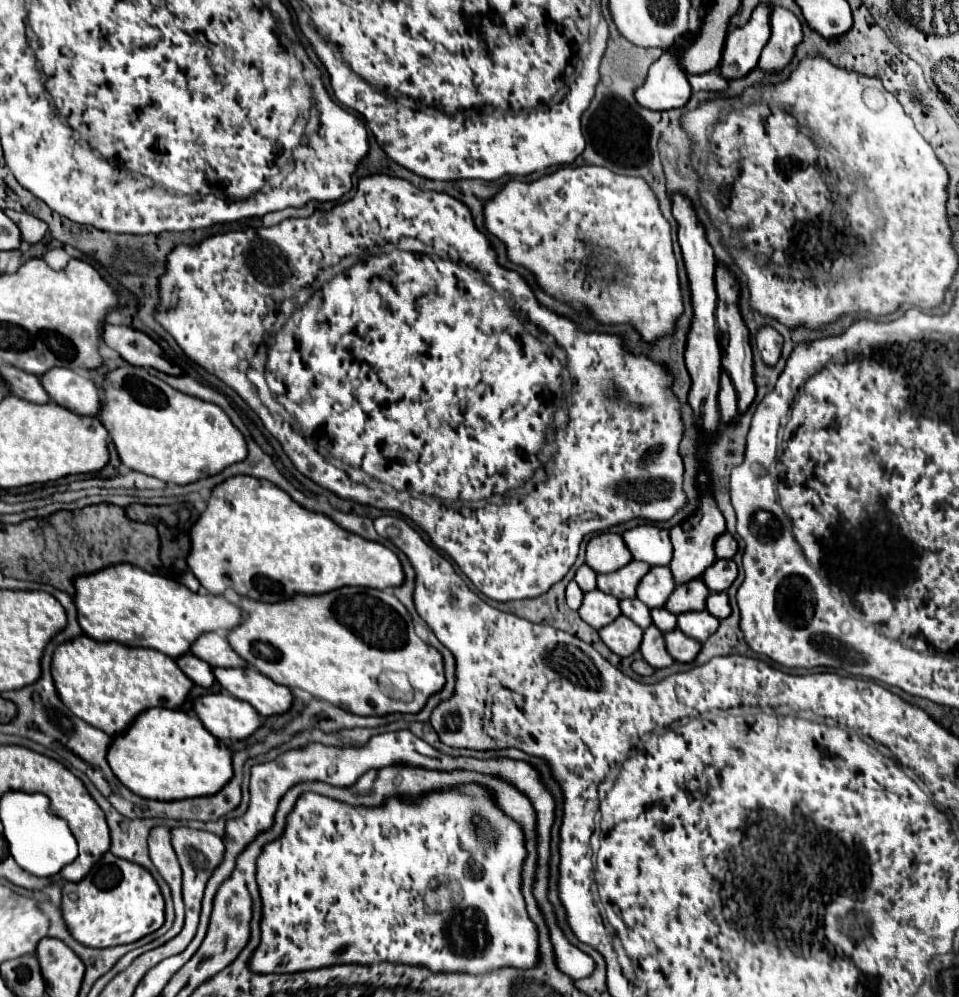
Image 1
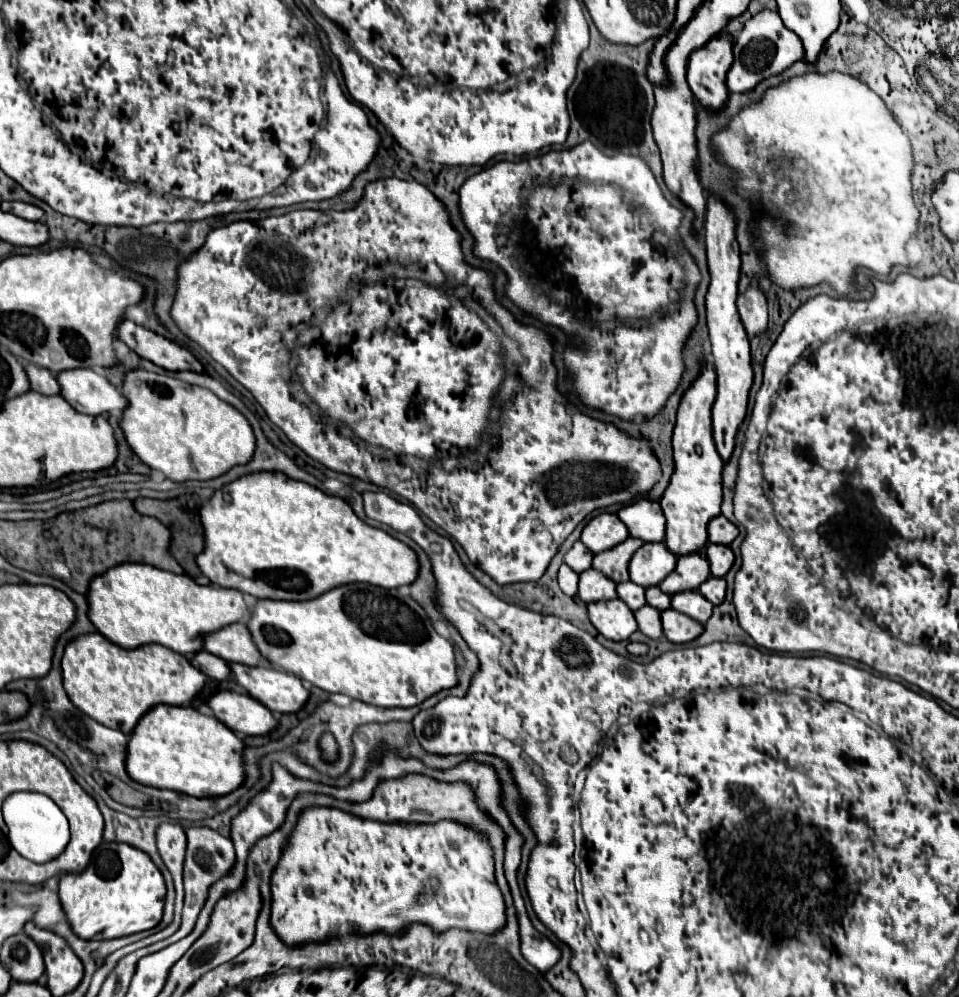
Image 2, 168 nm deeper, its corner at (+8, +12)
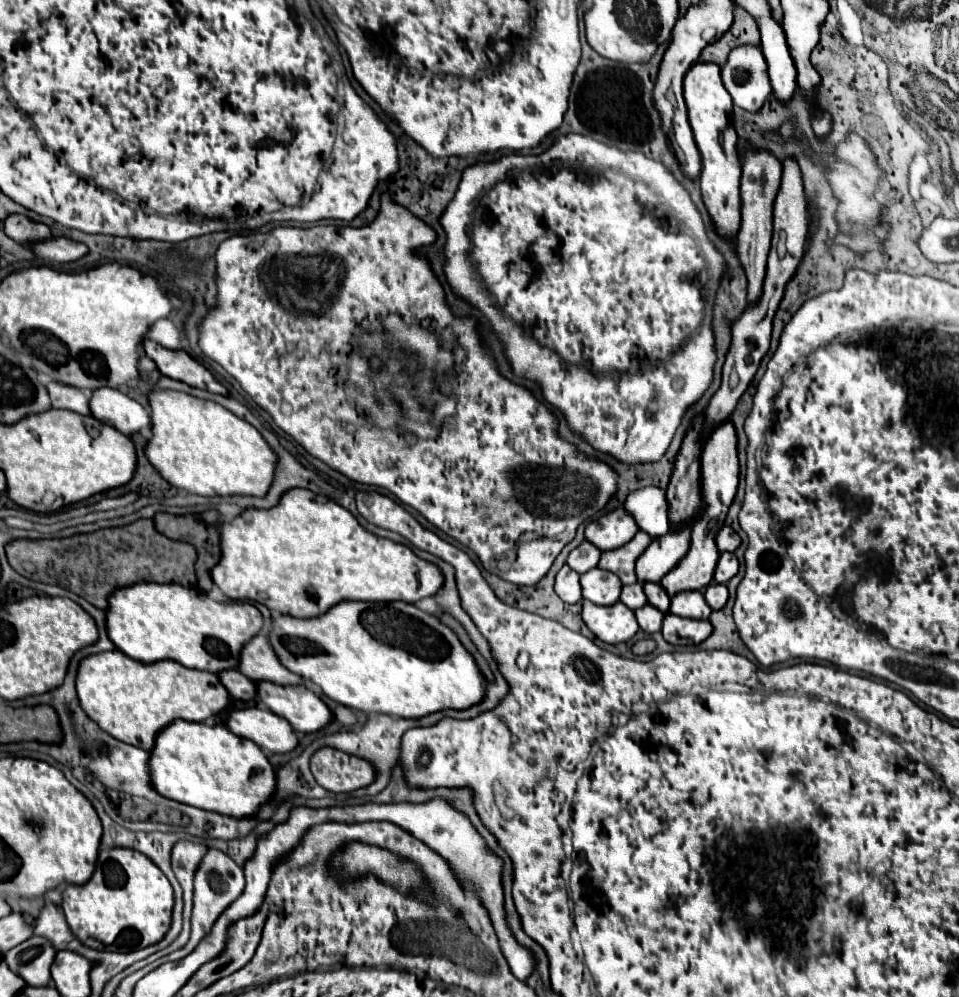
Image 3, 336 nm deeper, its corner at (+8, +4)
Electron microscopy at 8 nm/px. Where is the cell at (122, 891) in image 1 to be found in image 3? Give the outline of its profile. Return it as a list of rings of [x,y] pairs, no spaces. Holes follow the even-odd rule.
[[[111,848],[101,850],[95,874],[83,886],[67,886],[63,910],[71,932],[89,948],[133,952],[163,940],[171,926],[173,888],[165,874],[143,854]]]

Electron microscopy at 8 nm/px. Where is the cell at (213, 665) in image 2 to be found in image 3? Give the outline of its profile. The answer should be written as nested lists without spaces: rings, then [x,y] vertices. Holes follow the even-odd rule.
[[[225,670],[219,674],[223,686],[229,690],[229,694],[237,700],[253,700],[257,696],[257,684],[243,676],[239,670]]]

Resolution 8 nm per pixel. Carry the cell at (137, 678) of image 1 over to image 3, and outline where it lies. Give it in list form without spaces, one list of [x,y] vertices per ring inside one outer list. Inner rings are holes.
[[[121,650],[83,658],[77,672],[77,694],[87,716],[107,734],[147,752],[153,750],[157,734],[171,722],[203,722],[233,702],[217,674],[189,670],[173,660],[143,664]]]

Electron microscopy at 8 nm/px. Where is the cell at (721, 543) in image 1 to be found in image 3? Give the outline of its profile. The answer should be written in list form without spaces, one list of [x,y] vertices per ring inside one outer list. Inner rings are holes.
[[[723,526],[721,532],[717,534],[719,552],[735,552],[739,548],[739,544],[741,544],[739,534],[733,528],[729,528],[729,526]]]

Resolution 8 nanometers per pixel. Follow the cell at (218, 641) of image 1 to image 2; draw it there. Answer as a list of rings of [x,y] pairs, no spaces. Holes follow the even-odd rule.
[[[243,622],[229,624],[229,628],[221,628],[221,632],[211,632],[205,636],[205,650],[227,662],[239,662],[247,666],[265,664]]]

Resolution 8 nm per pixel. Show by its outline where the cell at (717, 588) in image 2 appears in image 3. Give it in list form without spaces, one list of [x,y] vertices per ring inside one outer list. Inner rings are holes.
[[[709,584],[707,588],[705,588],[705,600],[707,600],[707,604],[713,608],[713,610],[721,610],[723,606],[725,606],[725,602],[727,602],[727,586],[725,584]]]

